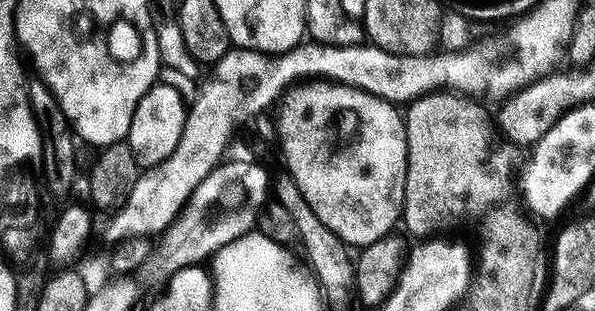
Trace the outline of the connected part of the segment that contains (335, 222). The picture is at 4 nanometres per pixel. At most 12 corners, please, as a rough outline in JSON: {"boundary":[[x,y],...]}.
{"boundary":[[310,79],[275,109],[284,167],[348,247],[402,220],[402,110]]}

